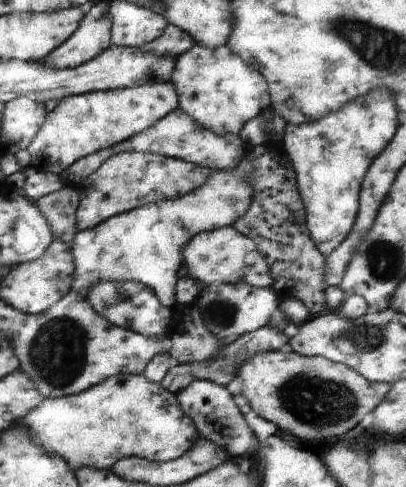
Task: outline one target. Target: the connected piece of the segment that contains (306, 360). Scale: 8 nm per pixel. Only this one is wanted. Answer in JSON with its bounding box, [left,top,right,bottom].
[235,351,389,438]

